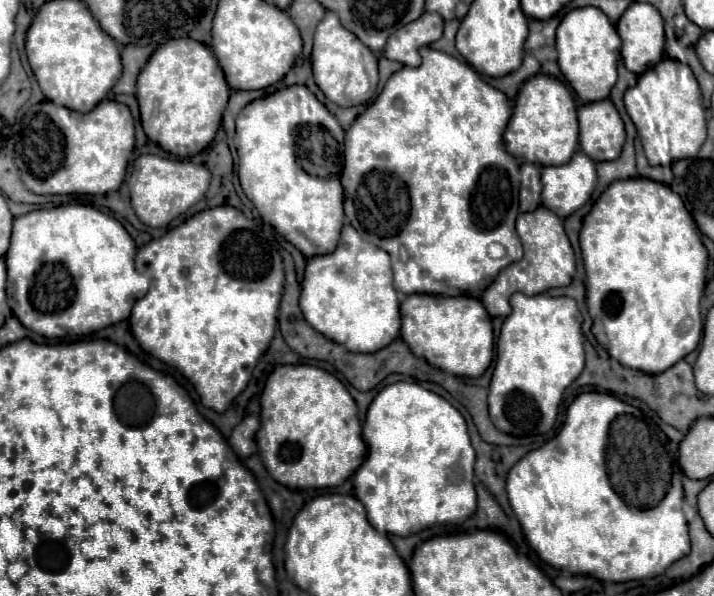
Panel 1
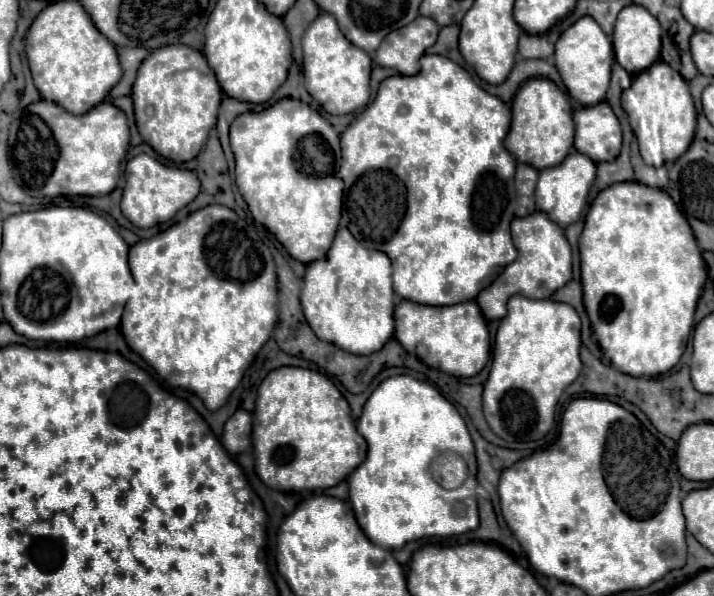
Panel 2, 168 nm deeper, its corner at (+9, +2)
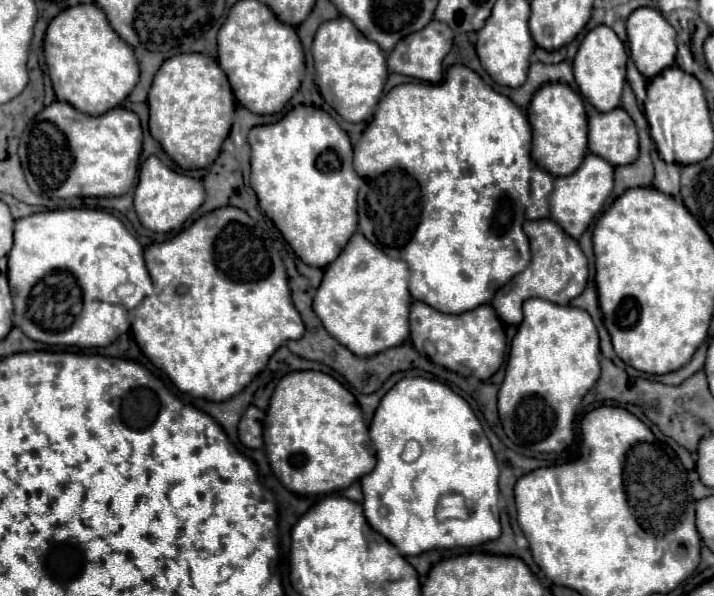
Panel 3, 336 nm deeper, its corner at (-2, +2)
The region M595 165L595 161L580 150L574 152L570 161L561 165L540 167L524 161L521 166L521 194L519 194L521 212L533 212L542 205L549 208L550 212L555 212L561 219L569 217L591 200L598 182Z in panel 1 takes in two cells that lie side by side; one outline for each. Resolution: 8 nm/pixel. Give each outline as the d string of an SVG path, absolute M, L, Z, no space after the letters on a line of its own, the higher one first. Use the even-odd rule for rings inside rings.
M575 151L570 161L561 165L546 165L541 167L542 206L555 212L561 219L565 219L591 200L591 195L597 185L597 170L595 161L589 159L585 152Z
M527 161L521 166L521 212L533 212L542 205L541 167Z

